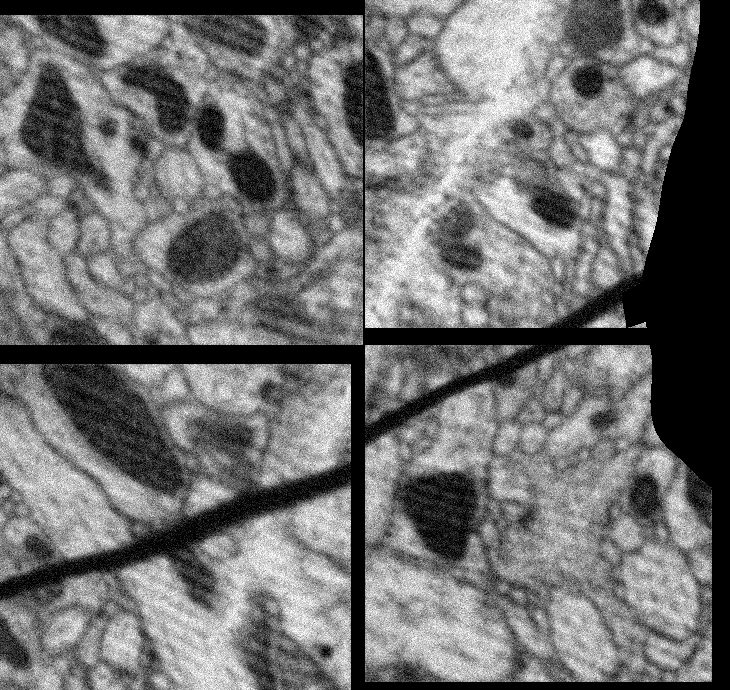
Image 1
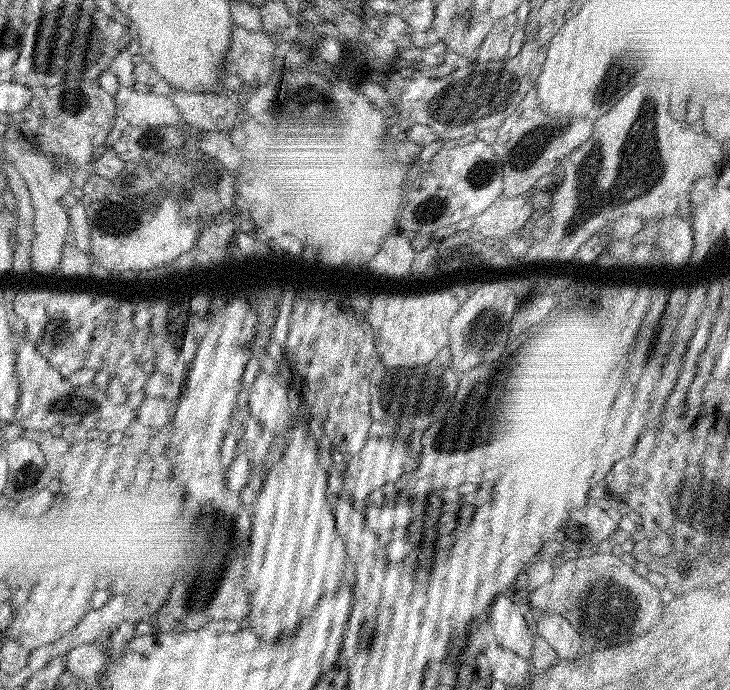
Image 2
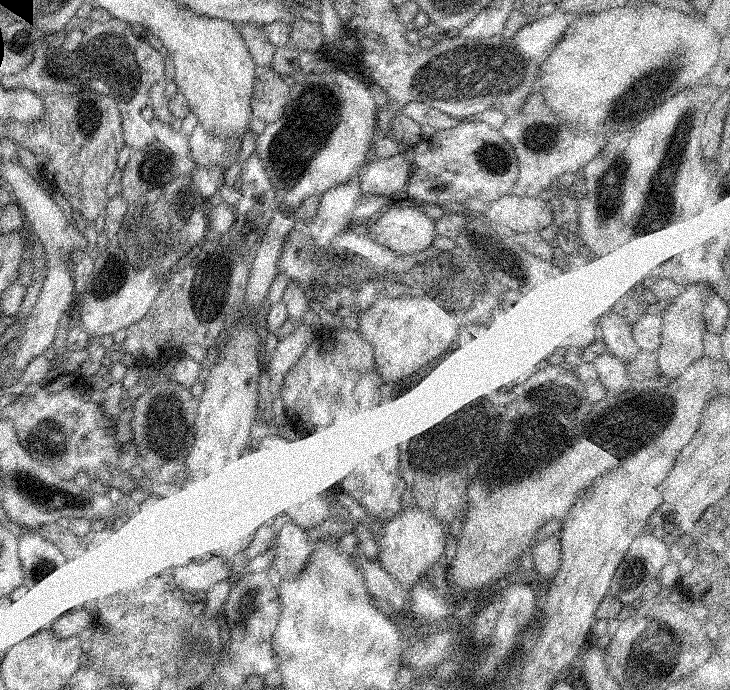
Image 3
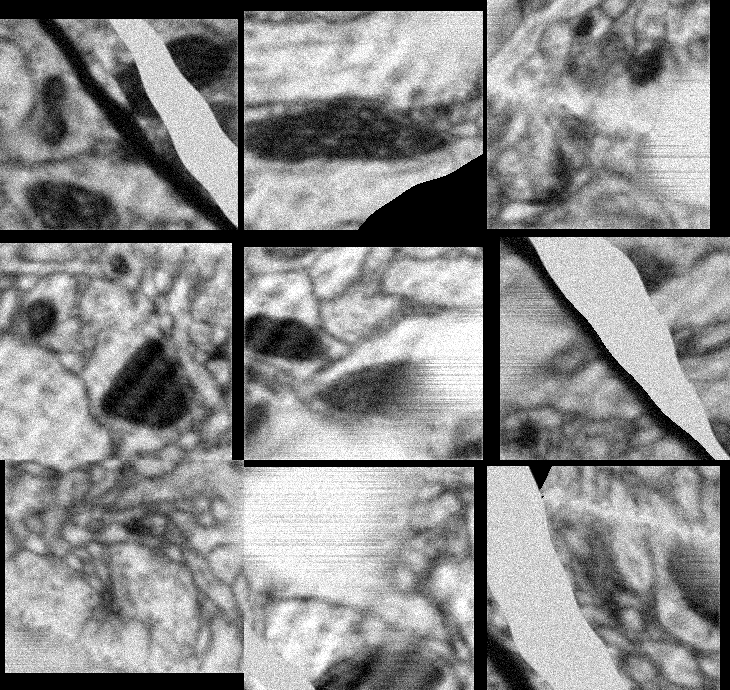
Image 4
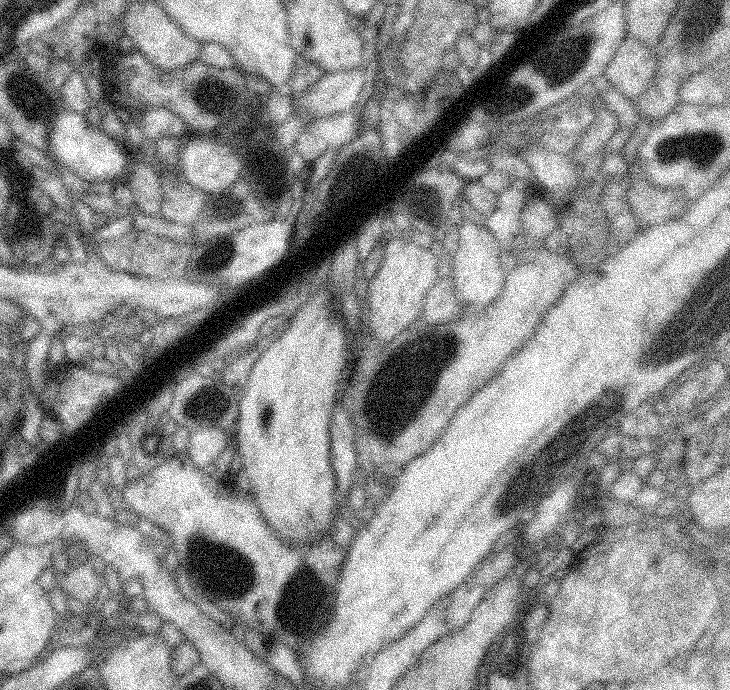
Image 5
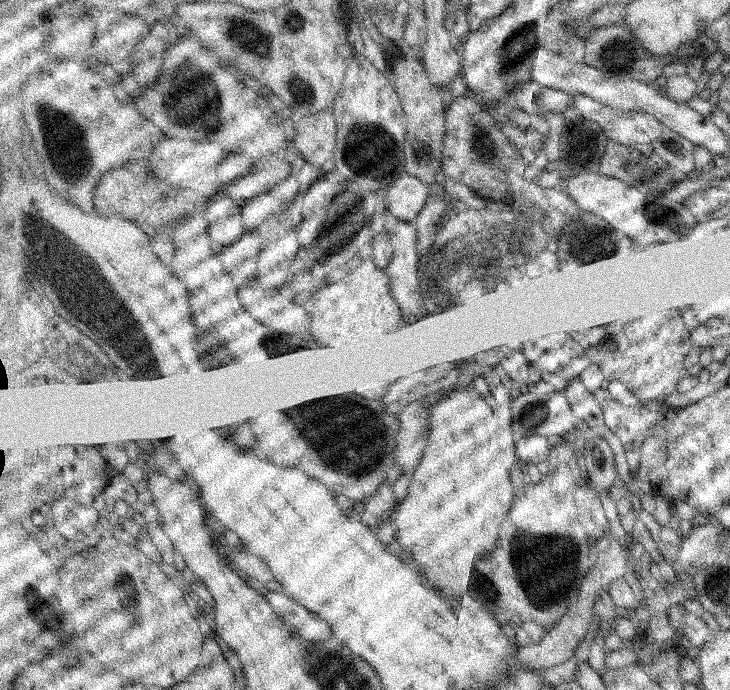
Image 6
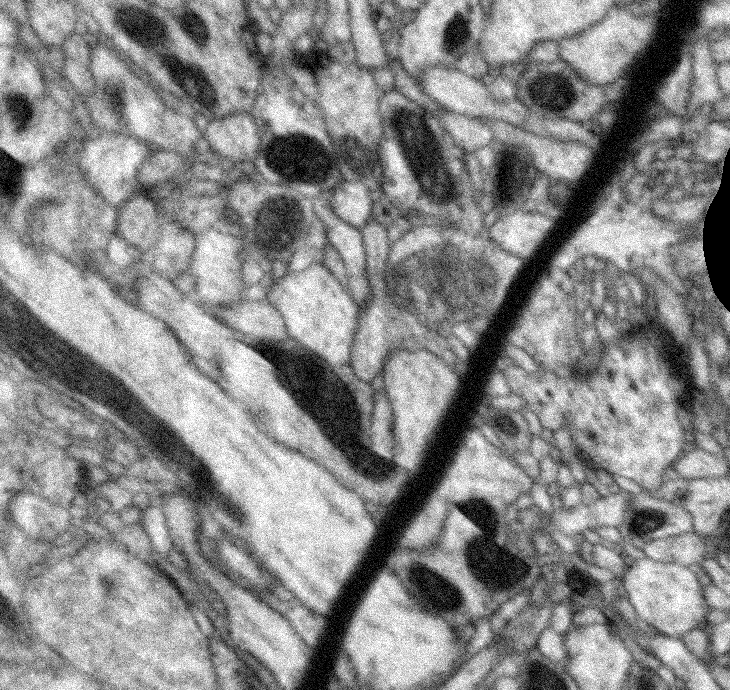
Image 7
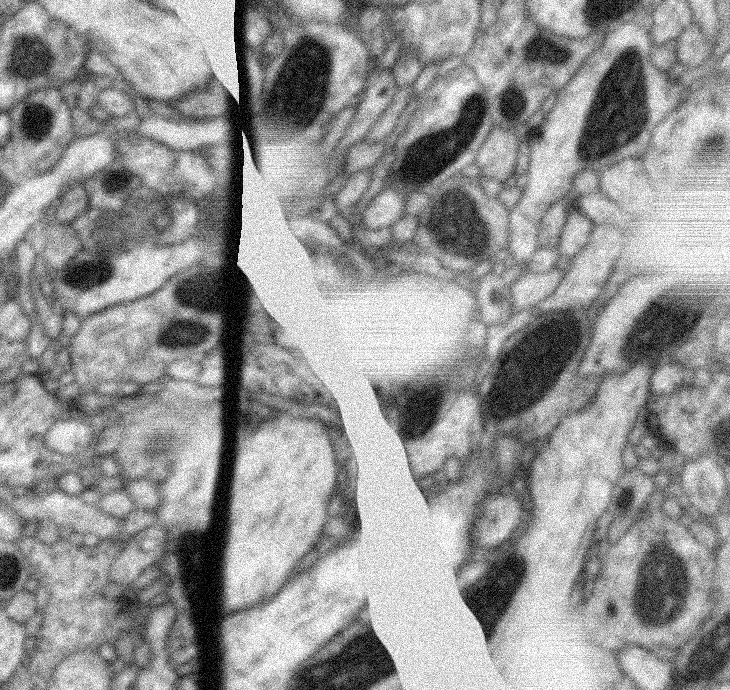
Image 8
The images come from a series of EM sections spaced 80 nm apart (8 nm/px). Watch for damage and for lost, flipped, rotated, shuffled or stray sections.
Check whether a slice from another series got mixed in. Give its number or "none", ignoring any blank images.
none

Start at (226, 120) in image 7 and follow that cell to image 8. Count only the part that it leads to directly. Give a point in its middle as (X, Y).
(497, 154)

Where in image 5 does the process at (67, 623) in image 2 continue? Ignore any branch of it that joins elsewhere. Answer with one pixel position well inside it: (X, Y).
(136, 677)

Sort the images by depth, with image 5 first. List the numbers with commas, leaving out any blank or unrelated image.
5, 7, 6, 4, 8, 1, 2, 3

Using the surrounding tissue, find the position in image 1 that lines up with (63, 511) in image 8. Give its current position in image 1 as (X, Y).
(579, 428)

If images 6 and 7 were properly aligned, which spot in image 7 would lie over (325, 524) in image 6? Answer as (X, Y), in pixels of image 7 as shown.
(356, 530)

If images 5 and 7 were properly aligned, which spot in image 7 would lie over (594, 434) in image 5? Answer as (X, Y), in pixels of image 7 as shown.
(170, 464)

